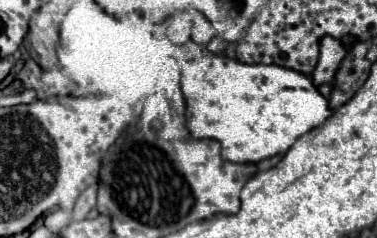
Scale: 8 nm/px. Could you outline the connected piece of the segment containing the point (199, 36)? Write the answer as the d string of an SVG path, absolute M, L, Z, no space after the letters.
M204 17L194 23L194 27L192 27L192 39L194 39L196 43L206 45L206 43L212 39L212 35L214 35L214 29L212 29L212 25L210 25Z

